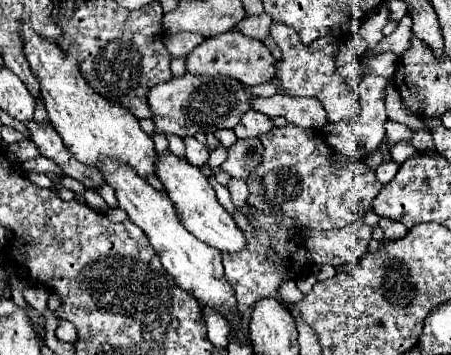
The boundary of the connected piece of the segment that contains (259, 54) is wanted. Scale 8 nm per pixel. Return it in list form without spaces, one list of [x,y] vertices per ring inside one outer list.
[[[228,30],[220,36],[206,38],[200,46],[196,46],[188,56],[186,56],[186,70],[190,74],[202,74],[202,76],[228,76],[236,78],[244,84],[262,84],[270,82],[276,76],[274,70],[276,60],[272,58],[270,50],[254,38],[244,36],[238,30]]]

